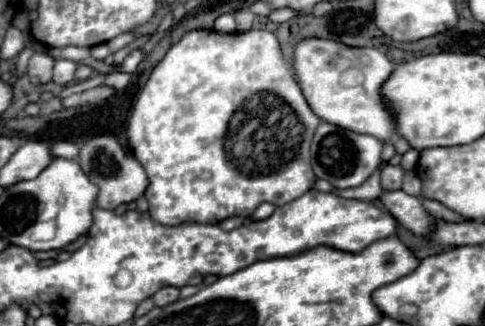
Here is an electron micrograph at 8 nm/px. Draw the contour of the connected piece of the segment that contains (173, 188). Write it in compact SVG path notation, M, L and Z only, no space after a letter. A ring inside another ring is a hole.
M208 29L200 31L188 31L176 45L170 47L170 51L164 55L164 59L152 69L150 79L142 87L136 105L133 105L130 125L128 125L128 143L134 153L134 157L142 163L148 175L148 189L146 189L146 199L150 203L150 217L156 223L174 227L182 223L220 223L228 217L240 215L248 217L252 211L264 203L270 201L274 205L286 205L300 195L304 195L308 189L312 189L312 183L316 181L316 175L310 167L310 143L314 137L316 127L322 123L318 115L310 109L306 103L306 97L302 95L302 89L298 87L298 81L294 79L294 69L292 65L286 63L280 43L272 31L266 29L250 29L246 33L216 33Z

